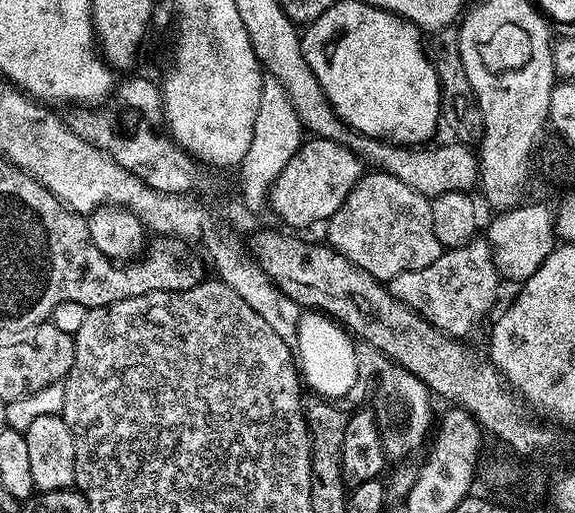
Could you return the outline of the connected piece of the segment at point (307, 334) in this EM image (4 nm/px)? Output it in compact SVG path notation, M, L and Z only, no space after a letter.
M302 315L298 318L297 340L294 346L301 378L325 400L338 401L356 385L358 379L358 353L355 340L343 326L331 323L329 318Z

